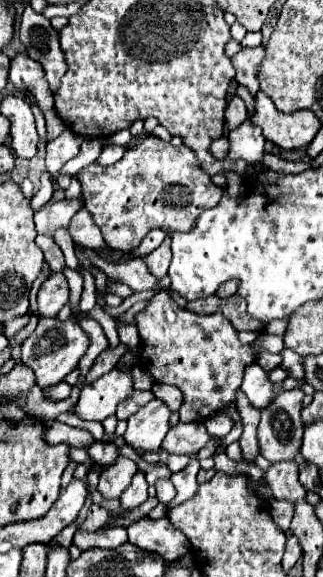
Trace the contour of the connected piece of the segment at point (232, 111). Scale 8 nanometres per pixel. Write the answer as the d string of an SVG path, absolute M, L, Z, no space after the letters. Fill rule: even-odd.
M236 95L236 97L228 103L224 115L226 115L226 121L228 121L228 129L230 129L230 131L236 129L238 125L242 125L242 123L248 119L248 113L246 113L246 105L244 105L244 101Z

